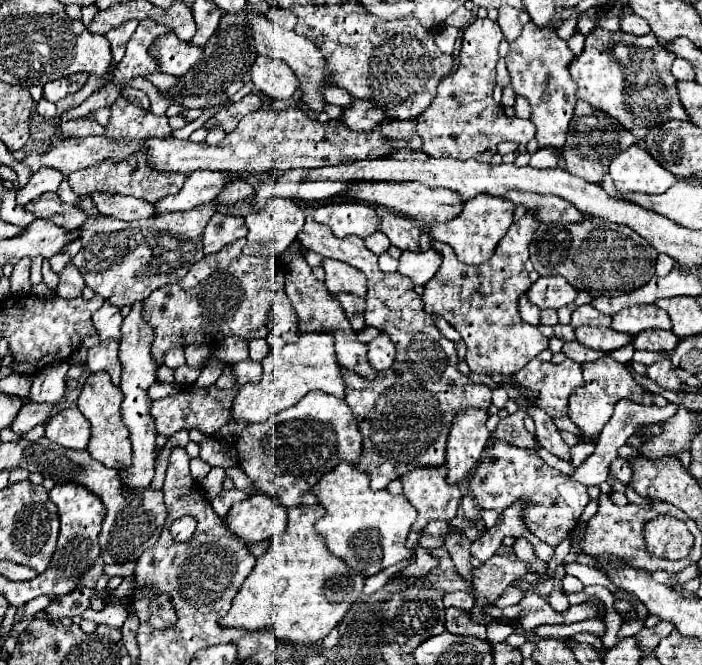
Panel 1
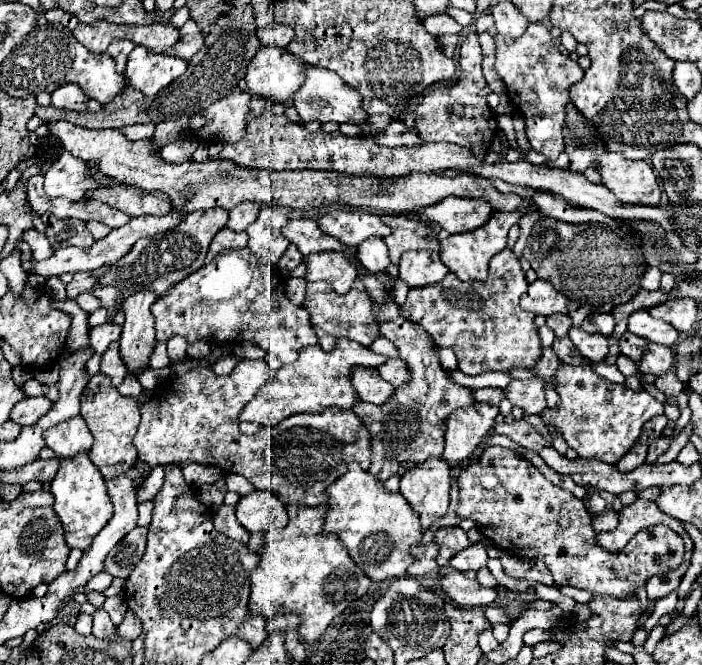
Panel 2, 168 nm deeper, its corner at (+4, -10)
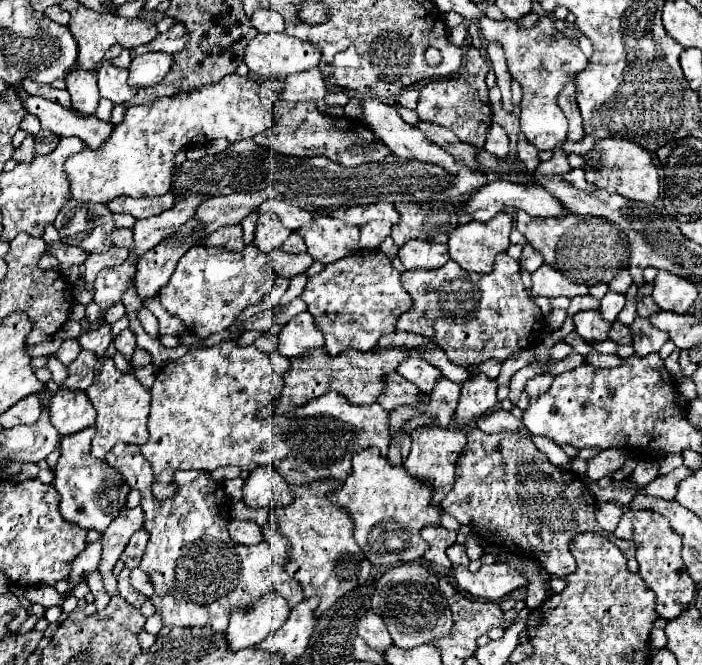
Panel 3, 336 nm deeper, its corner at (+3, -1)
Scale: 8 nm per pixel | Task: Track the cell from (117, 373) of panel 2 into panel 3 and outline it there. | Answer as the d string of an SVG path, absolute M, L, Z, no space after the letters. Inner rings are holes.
M124 329L124 331L120 331L114 337L114 347L116 347L118 353L122 353L130 361L132 359L132 353L136 349L136 339L134 339L134 335L128 329Z

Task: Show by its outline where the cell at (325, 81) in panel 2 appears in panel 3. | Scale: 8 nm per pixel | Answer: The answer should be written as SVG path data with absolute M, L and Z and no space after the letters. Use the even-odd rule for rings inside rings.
M364 97L364 99L360 99L360 101L362 101L362 103L360 103L360 107L362 107L362 117L360 117L360 119L372 129L372 133L374 133L396 157L400 157L400 159L418 159L418 161L424 161L424 163L442 165L448 173L458 173L458 163L456 163L456 159L454 159L450 153L446 153L444 149L440 149L438 145L432 145L432 141L424 139L422 133L420 133L416 127L404 123L404 121L400 119L400 115L396 113L394 107L386 105L386 103L382 103L382 101L374 99L374 97Z

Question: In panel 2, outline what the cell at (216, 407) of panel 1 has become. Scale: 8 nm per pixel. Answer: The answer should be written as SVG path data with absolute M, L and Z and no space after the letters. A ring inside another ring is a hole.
M239 360L239 364L227 376L217 376L213 372L213 366L199 366L185 372L183 376L169 376L165 382L159 384L151 400L141 406L141 424L133 440L135 448L139 450L139 460L151 468L167 464L185 466L191 462L203 466L217 466L227 474L245 476L259 490L275 492L283 504L325 504L327 486L347 472L347 464L351 460L359 462L363 470L369 470L371 434L363 426L363 422L353 414L353 410L339 410L335 406L319 414L295 414L279 422L279 426L275 426L275 434L241 434L239 408L243 408L255 396L259 386L267 384L273 376L275 372L267 366L265 360Z

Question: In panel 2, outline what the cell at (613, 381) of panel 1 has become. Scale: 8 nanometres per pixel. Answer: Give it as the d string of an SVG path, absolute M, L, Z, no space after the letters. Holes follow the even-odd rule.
M583 362L579 366L561 364L555 378L559 406L545 408L541 412L541 418L545 426L559 430L567 446L573 448L581 458L599 458L603 462L617 464L641 436L643 424L661 414L661 402L649 392L635 392L625 384L613 384L607 378L599 376L589 362Z

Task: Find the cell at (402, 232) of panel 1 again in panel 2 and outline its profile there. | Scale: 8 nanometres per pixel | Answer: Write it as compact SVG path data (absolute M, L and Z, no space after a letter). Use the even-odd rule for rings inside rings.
M383 216L385 224L391 228L391 234L385 238L389 248L389 258L393 264L399 264L399 256L407 250L435 250L439 252L437 226L423 222L413 216Z

